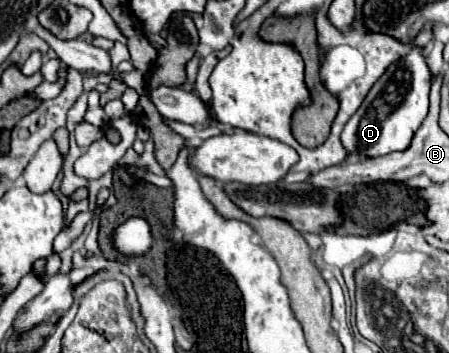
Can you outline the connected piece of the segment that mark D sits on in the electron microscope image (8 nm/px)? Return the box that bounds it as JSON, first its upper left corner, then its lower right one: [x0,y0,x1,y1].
[341,46,431,158]

